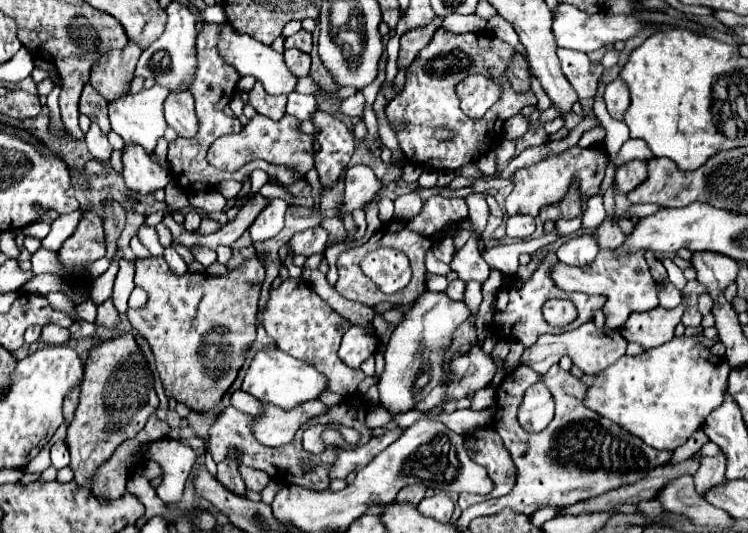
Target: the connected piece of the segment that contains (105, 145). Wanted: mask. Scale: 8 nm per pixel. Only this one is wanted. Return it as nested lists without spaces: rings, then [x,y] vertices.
[[[92,123],[90,131],[86,133],[86,145],[88,145],[90,155],[102,163],[106,163],[112,155],[112,145],[108,143],[106,135],[100,131],[100,127],[96,123]]]

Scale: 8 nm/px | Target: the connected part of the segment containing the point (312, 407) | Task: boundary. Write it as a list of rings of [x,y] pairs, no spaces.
[[[310,401],[308,405],[300,405],[292,409],[290,413],[284,413],[282,409],[276,409],[274,405],[264,403],[264,415],[256,419],[256,425],[252,427],[256,433],[256,439],[264,445],[286,445],[294,439],[296,431],[308,423],[310,419],[324,415],[330,407],[322,401]]]

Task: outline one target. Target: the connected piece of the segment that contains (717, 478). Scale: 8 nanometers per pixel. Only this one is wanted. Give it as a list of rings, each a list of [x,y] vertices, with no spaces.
[[[722,451],[714,457],[702,457],[700,469],[694,475],[696,491],[700,495],[704,495],[704,489],[710,489],[712,485],[724,483],[724,479],[726,479],[724,471],[726,471],[726,455]]]

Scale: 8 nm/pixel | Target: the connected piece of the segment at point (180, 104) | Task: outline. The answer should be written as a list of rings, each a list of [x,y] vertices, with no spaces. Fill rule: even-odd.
[[[192,93],[168,95],[164,103],[166,123],[178,133],[178,137],[196,137],[198,135],[198,117],[194,111]]]

